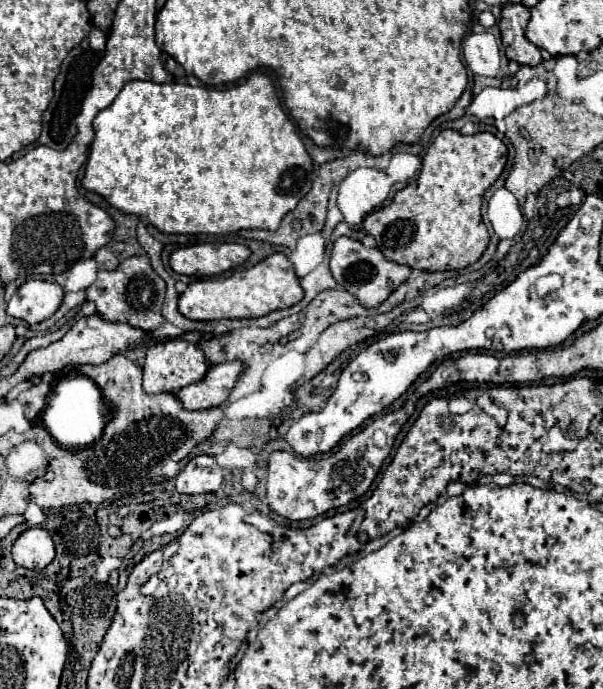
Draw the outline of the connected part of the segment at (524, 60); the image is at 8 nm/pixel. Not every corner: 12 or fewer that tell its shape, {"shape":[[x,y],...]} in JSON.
{"shape":[[505,5],[501,35],[505,55],[521,65],[541,63],[525,37],[529,9]]}

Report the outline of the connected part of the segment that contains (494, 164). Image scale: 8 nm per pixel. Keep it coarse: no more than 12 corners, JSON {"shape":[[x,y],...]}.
{"shape":[[443,129],[363,229],[391,261],[449,271],[489,245],[493,133]]}

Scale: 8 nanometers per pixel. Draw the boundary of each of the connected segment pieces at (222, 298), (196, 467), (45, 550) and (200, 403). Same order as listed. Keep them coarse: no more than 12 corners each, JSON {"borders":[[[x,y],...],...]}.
{"borders":[[[273,253],[225,279],[189,283],[193,321],[263,317],[303,299],[291,261]],[[199,455],[175,477],[185,495],[217,491],[223,469],[215,457]],[[27,529],[13,543],[13,561],[41,571],[55,557],[51,535]],[[227,361],[183,387],[185,409],[211,409],[227,401],[245,365]]]}

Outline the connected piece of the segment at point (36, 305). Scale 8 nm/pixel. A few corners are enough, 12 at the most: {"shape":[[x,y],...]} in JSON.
{"shape":[[27,281],[11,297],[7,315],[29,325],[49,319],[63,287]]}

